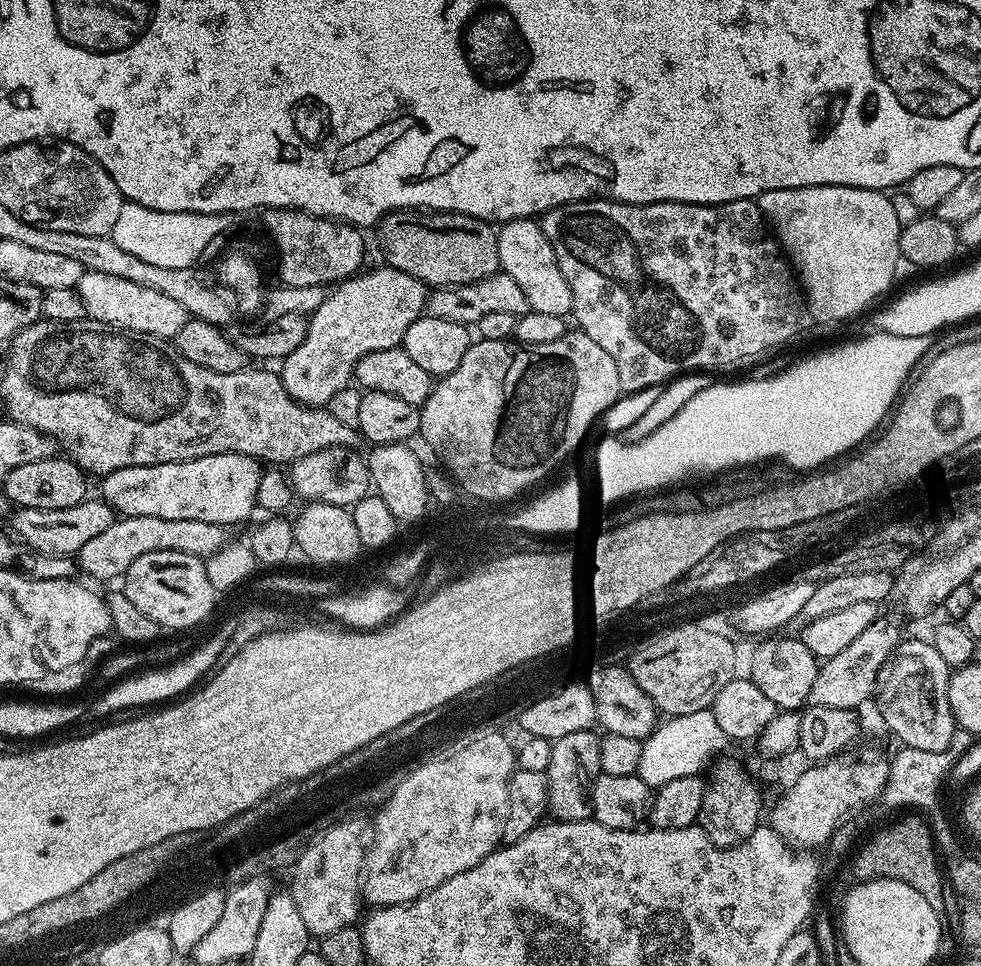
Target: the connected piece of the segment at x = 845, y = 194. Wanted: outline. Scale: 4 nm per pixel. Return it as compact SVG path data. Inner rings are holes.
M810 185L808 188L766 190L758 197L764 219L786 253L799 283L808 311L820 320L848 320L872 304L895 281L894 262L900 254L901 224L893 214L876 216L878 193L852 186Z

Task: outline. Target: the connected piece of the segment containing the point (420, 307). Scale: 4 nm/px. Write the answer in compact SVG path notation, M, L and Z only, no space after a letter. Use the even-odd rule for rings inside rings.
M379 267L372 268L369 272L361 271L336 284L327 293L316 312L311 314L308 321L308 333L302 346L298 346L298 350L285 356L279 365L278 375L284 384L284 389L299 404L327 406L330 398L338 390L349 387L356 371L356 364L363 356L374 350L401 347L406 330L410 330L412 323L425 311L430 292L421 280L416 280L410 274L397 268Z

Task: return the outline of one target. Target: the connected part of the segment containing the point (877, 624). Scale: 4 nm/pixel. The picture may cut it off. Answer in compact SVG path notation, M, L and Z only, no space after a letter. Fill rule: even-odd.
M884 614L877 615L876 621L870 626L866 626L866 630L862 630L859 638L854 638L854 642L850 642L850 646L846 646L846 650L842 650L842 654L838 654L832 660L823 661L822 667L816 673L814 690L810 697L811 703L859 709L859 704L867 696L869 699L875 693L876 679L881 666L892 659L901 643L899 622L887 620Z

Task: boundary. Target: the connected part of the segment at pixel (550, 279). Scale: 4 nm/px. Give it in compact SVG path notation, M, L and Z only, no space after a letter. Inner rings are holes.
M532 218L510 220L507 224L499 225L496 241L500 267L506 275L514 278L519 289L526 296L529 309L538 314L567 317L572 311L570 286L566 286L566 278L562 278L562 270L558 270L558 258L554 254L554 246L550 246L539 223Z

